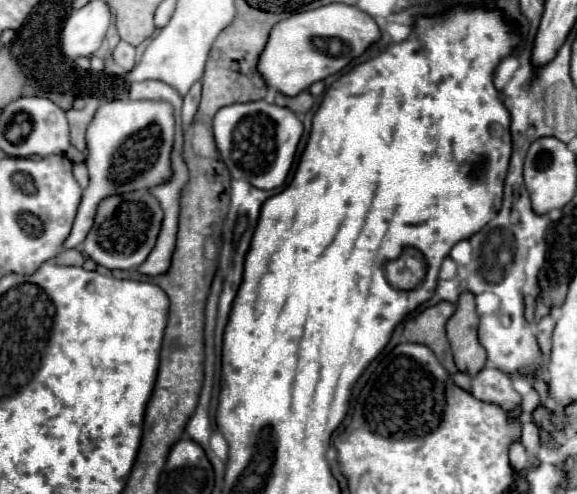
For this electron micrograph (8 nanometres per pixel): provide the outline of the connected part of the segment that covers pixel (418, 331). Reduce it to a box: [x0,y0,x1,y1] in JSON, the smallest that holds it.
[404,301,456,373]

